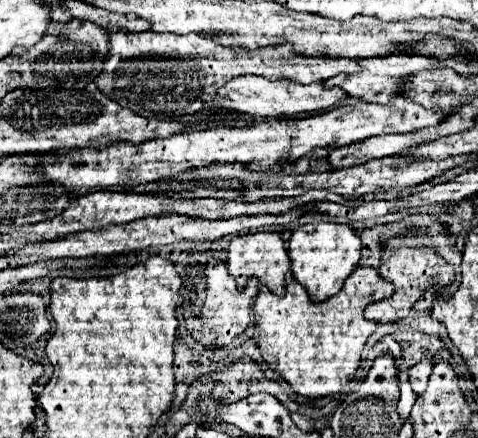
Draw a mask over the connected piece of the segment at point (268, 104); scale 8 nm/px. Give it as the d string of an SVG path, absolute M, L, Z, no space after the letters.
M245 75L245 77L237 77L233 81L229 81L227 85L223 85L217 95L213 105L219 107L231 107L233 111L239 113L247 113L253 117L261 117L261 119L275 119L279 115L299 115L299 113L319 113L319 111L327 111L331 107L335 107L335 103L343 101L345 97L349 97L347 93L343 93L343 89L339 87L331 87L327 89L321 81L311 83L311 85L299 85L293 81L269 81L263 77L255 77L255 75Z

